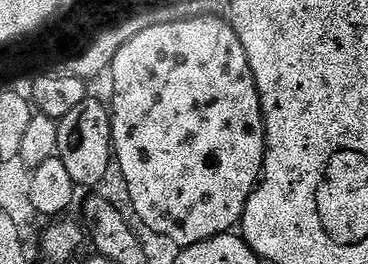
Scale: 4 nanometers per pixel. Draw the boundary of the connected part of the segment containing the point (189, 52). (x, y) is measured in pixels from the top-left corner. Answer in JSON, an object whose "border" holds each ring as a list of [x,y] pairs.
{"border":[[[199,16],[197,19],[176,21],[173,24],[155,25],[150,29],[143,29],[142,33],[134,37],[128,44],[122,45],[114,57],[110,68],[112,77],[112,99],[110,110],[112,113],[112,150],[114,163],[120,167],[120,175],[124,178],[124,187],[128,190],[127,202],[132,203],[138,219],[154,231],[165,237],[170,237],[181,247],[198,245],[210,237],[227,235],[232,227],[241,222],[248,199],[252,190],[260,182],[264,170],[264,115],[260,111],[260,94],[256,88],[256,78],[250,69],[250,61],[246,49],[242,49],[242,41],[238,41],[236,28],[225,20],[213,16]]]}

